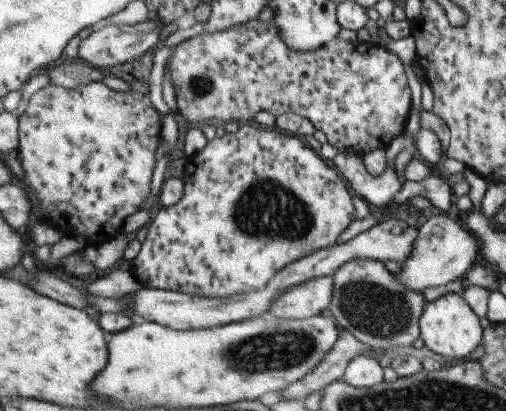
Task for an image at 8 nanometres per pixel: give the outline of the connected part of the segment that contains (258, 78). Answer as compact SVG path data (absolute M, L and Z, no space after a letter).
M253 17L252 20L237 24L236 26L232 26L232 28L226 28L222 32L214 32L214 34L201 33L180 42L173 49L168 72L170 72L170 80L174 84L177 110L187 121L192 122L192 124L200 124L200 120L208 120L208 123L211 120L224 120L226 122L252 120L262 110L270 112L275 117L280 116L281 113L292 113L307 118L314 125L315 130L322 130L327 136L328 143L336 146L341 153L361 157L368 152L372 152L372 150L386 150L392 140L405 131L405 124L409 118L412 104L412 94L410 92L410 86L408 85L408 79L406 78L404 64L398 56L383 49L381 46L377 46L373 42L367 43L358 40L347 42L346 40L342 40L342 38L336 37L330 44L320 46L316 52L296 52L296 50L288 48L288 44L280 38L280 34L276 32L274 20L262 20L262 18L258 17Z

